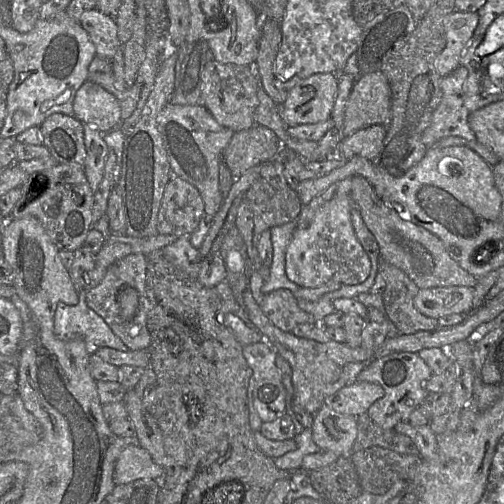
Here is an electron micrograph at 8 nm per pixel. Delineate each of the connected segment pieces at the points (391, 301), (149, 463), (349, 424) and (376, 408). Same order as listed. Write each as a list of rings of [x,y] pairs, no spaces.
[[[381,261],[378,273],[386,282],[386,289],[383,293],[383,302],[386,315],[394,323],[401,334],[413,334],[419,331],[432,331],[439,328],[439,320],[423,315],[414,305],[414,298],[419,288],[401,269]]]
[[[133,442],[127,445],[115,462],[112,485],[120,485],[139,479],[161,480],[163,467],[155,463],[149,452]]]
[[[322,406],[312,423],[312,438],[321,451],[331,451],[339,456],[351,456],[358,435],[358,419],[353,415],[338,413]]]
[[[393,352],[380,358],[373,359],[358,375],[357,381],[376,383],[383,387],[385,394],[375,401],[367,410],[369,417],[384,429],[395,429],[399,422],[407,422],[409,415],[418,408],[427,395],[426,385],[433,375],[431,368],[415,352]]]

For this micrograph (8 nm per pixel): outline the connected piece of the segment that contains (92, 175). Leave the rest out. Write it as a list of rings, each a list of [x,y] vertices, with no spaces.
[[[84,124],[84,144],[86,159],[83,171],[94,192],[101,181],[109,148],[103,140],[103,133],[87,124]]]

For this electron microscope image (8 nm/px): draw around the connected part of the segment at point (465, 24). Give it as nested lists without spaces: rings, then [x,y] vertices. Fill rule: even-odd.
[[[454,10],[443,18],[446,46],[436,59],[437,71],[442,77],[461,66],[461,58],[472,41],[478,23],[478,12]]]

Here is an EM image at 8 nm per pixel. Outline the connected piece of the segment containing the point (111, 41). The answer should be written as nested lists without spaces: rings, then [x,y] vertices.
[[[94,8],[83,12],[79,23],[95,45],[96,56],[111,61],[119,46],[115,18]]]

